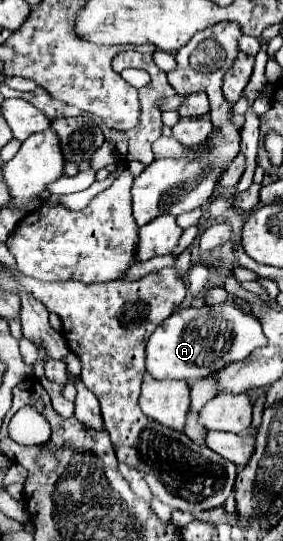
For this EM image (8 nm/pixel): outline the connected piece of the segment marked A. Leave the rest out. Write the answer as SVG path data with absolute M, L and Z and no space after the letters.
M204 305L200 309L178 309L168 317L160 327L150 335L146 343L146 371L154 379L184 379L184 381L196 381L202 379L214 371L220 371L226 363L240 361L248 357L256 347L266 345L266 337L260 329L258 319L252 313L246 313L242 309L230 307L230 305Z

